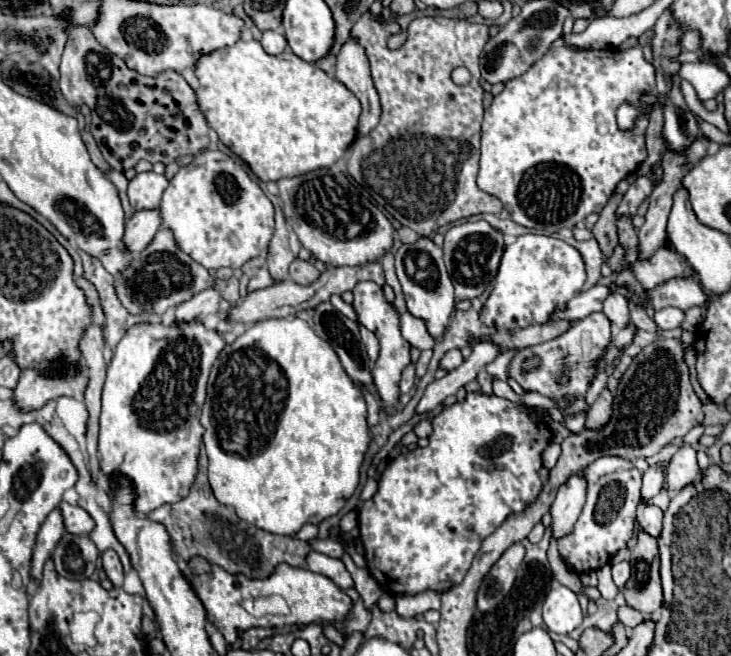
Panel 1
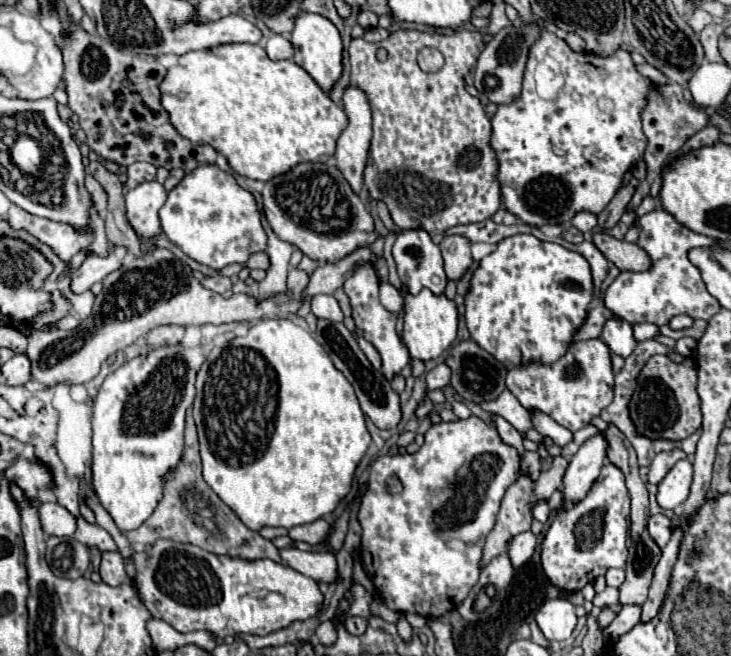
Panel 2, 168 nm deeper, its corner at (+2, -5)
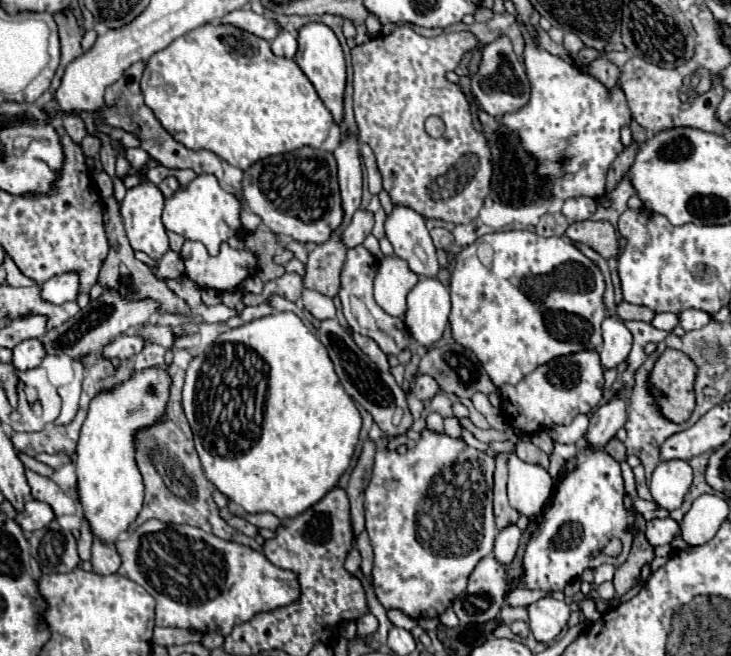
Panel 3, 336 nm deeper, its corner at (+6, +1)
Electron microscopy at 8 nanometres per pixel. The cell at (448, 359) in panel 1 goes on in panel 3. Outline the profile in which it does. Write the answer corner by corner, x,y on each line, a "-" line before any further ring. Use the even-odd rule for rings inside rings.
421,375
415,379
415,385
413,385
413,395
421,401
429,401
433,395
439,393
439,387
437,387
437,381
429,375

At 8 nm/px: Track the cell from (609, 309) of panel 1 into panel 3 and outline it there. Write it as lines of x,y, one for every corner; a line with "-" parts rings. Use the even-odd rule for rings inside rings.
615,319
603,321
603,347
599,349
603,369
615,369
625,361
631,349
631,333
629,329

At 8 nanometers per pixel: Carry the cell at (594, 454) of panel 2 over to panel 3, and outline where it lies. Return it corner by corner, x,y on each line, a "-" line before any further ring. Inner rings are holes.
621,389
591,415
587,441
593,445
593,449
603,447
623,427
625,419
627,419
627,397
625,391

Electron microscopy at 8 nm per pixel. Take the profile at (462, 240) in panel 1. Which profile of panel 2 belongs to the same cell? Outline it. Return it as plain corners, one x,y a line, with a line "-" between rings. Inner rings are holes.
447,235
441,243
441,253
445,261
445,273
449,281
459,281
467,269
473,265
471,257
471,241
463,235

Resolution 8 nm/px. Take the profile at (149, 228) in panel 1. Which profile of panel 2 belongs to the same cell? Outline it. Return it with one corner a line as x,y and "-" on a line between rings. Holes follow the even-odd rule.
109,245
109,255
99,257
99,255
89,255
85,259
85,263
75,271
73,279
71,279
71,287
75,293
83,293
87,291
93,283
103,281
109,273
117,271
123,263
123,259
127,257
127,247
117,247
117,245

